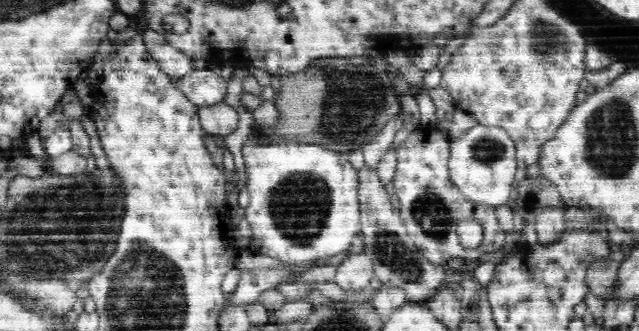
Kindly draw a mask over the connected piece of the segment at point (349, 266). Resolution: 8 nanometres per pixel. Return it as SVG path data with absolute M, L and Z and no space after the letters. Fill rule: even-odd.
M363 251L360 254L351 254L348 258L345 258L337 266L334 280L339 287L354 292L369 287L373 276L373 262Z

